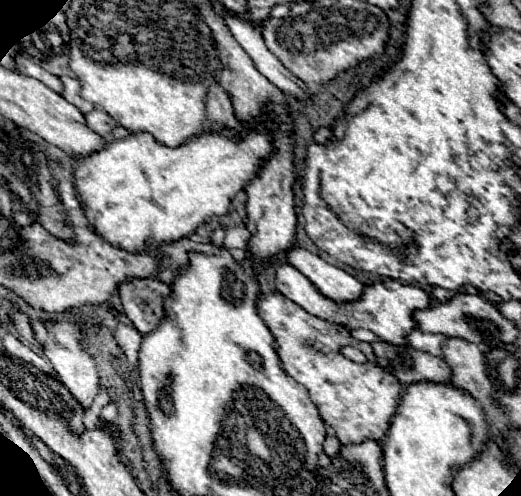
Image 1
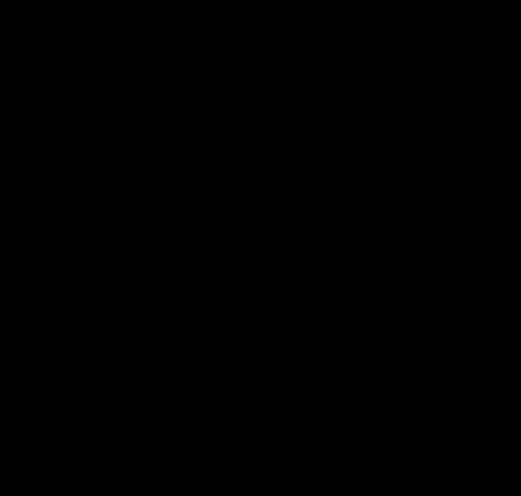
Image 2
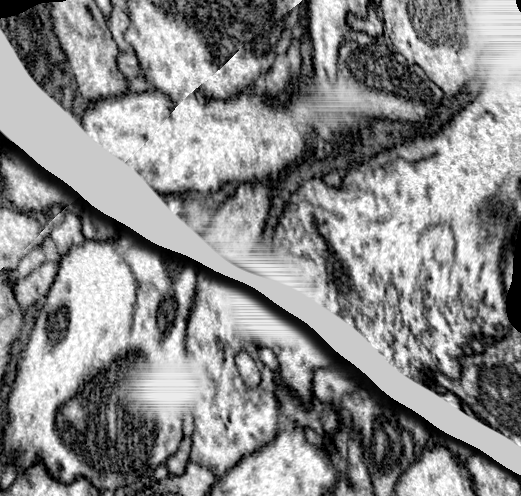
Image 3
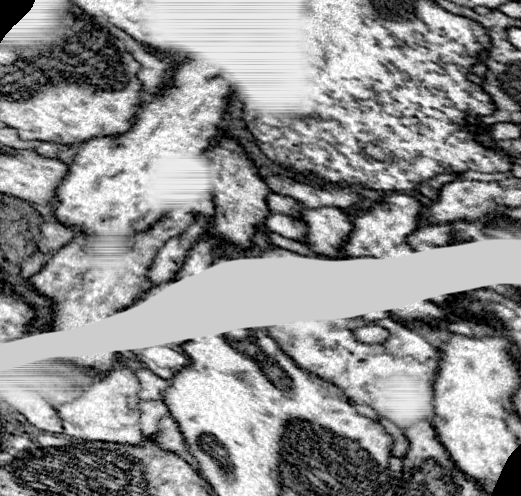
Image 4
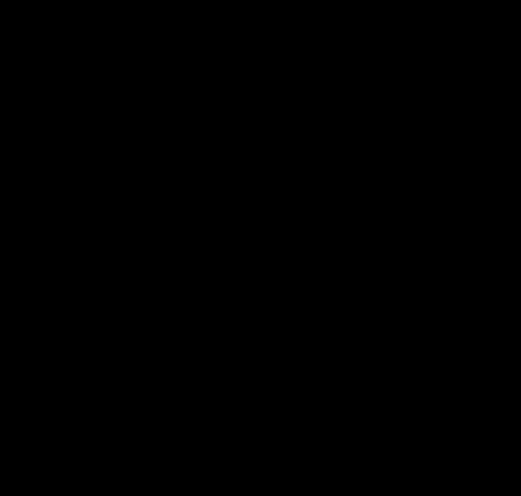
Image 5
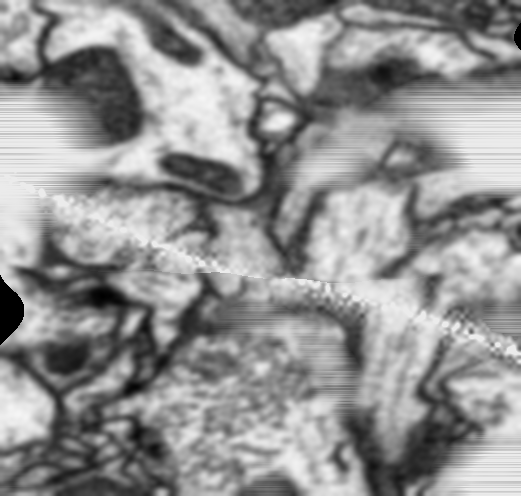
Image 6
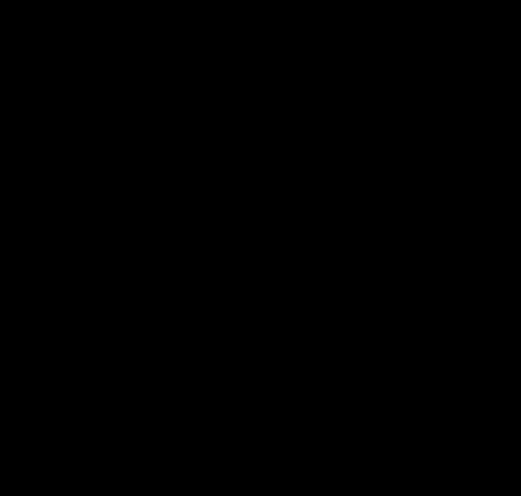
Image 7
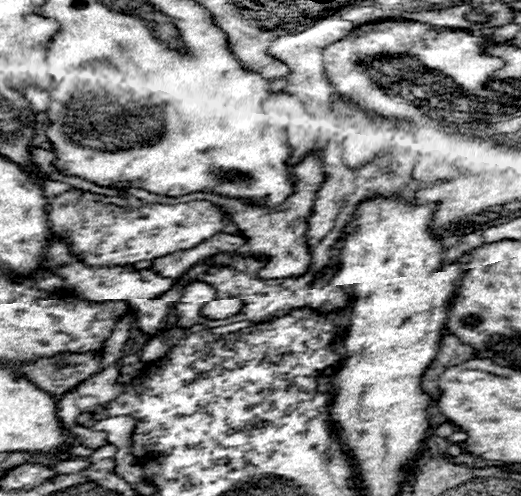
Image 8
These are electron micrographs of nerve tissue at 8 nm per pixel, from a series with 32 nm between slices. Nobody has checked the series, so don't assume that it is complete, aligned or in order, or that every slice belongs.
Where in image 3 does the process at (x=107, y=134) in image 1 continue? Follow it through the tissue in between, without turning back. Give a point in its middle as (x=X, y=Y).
(x=129, y=62)

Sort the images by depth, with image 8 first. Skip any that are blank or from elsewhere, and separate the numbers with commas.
8, 6, 4, 3, 1

